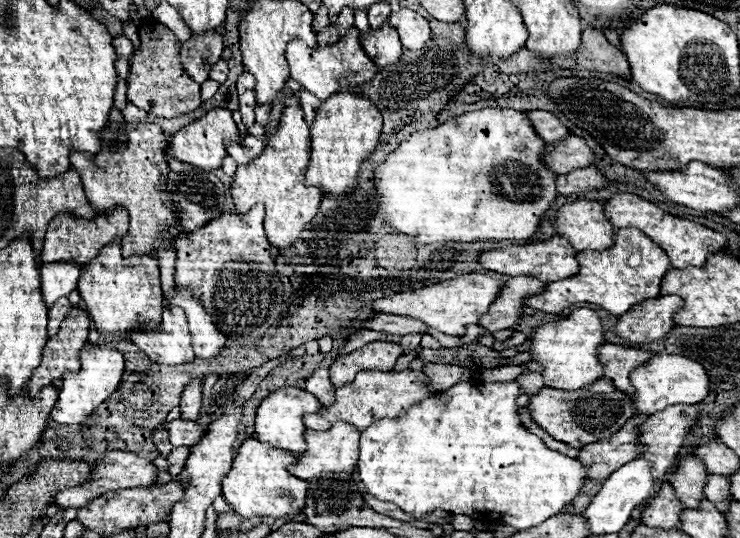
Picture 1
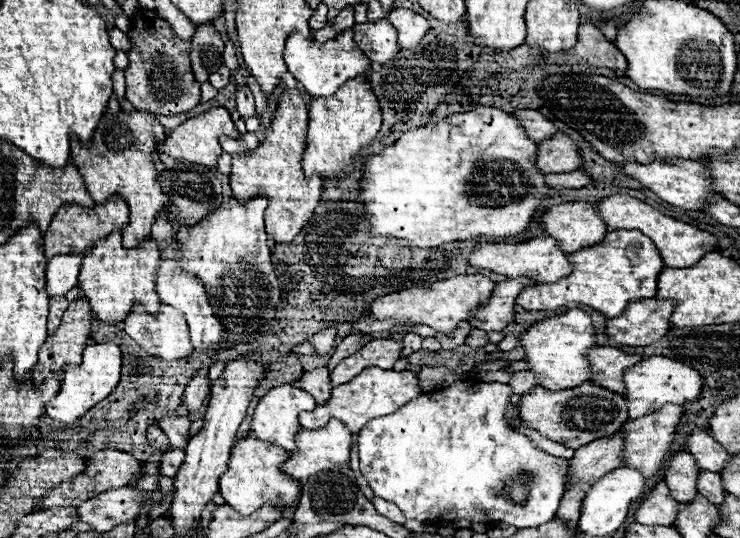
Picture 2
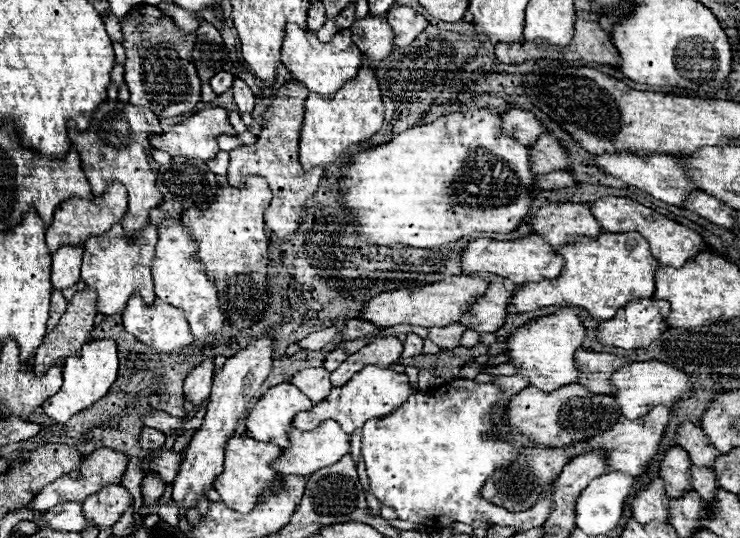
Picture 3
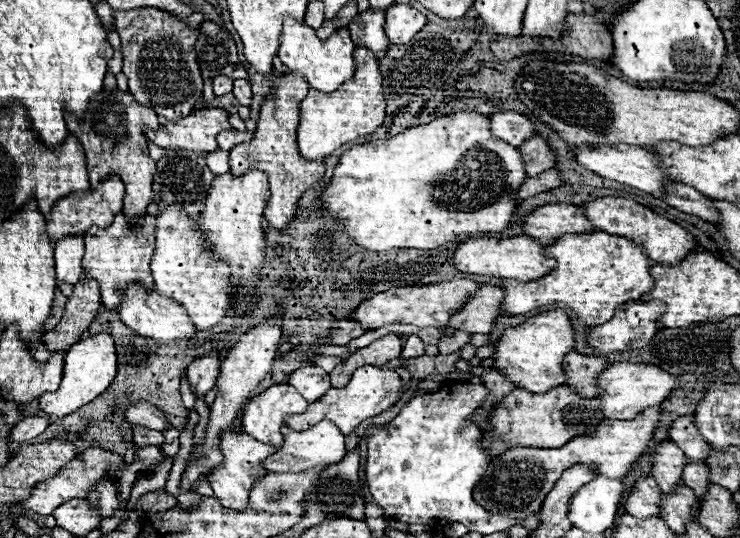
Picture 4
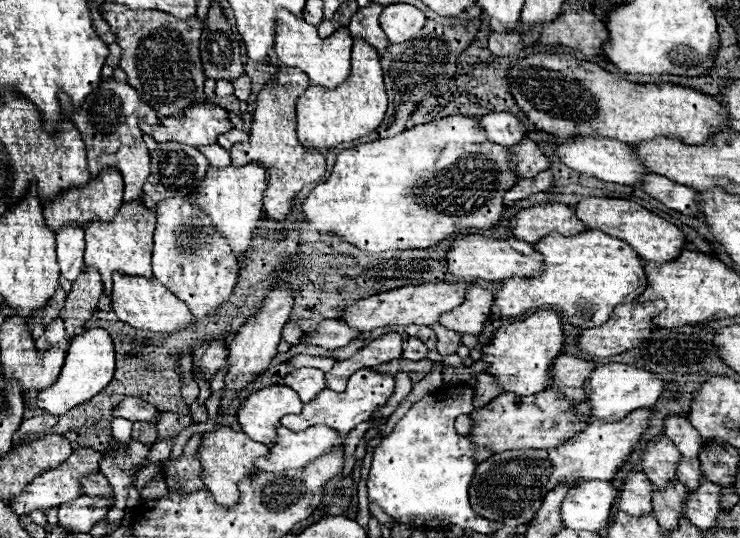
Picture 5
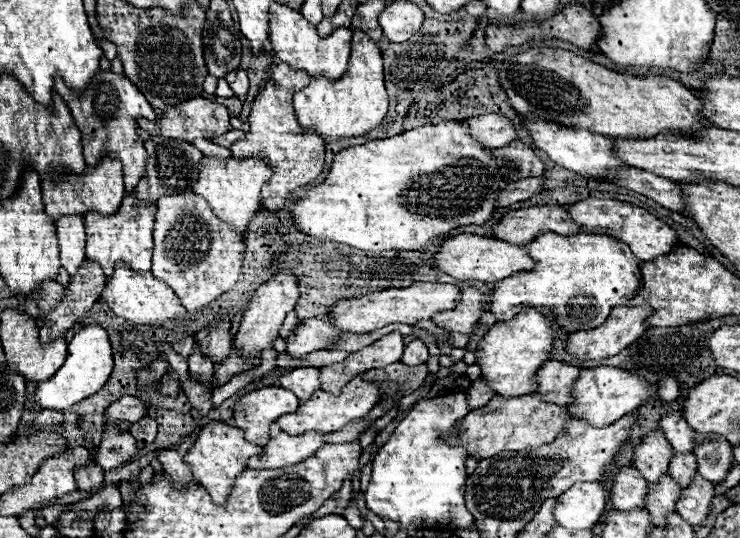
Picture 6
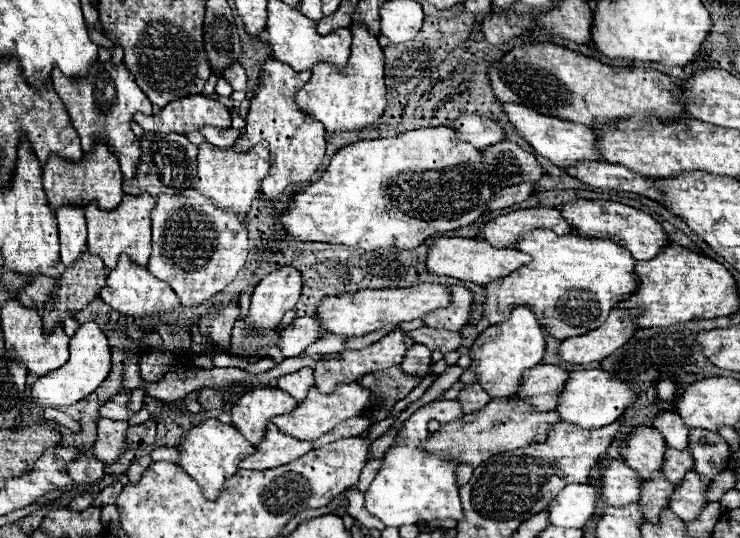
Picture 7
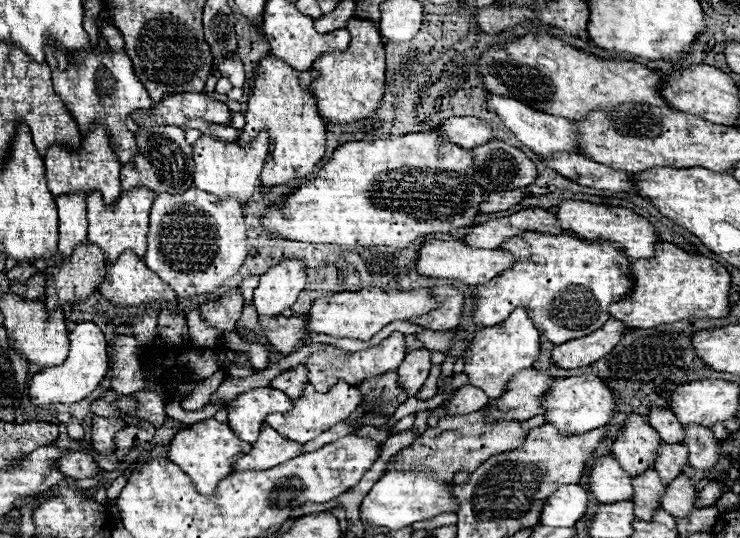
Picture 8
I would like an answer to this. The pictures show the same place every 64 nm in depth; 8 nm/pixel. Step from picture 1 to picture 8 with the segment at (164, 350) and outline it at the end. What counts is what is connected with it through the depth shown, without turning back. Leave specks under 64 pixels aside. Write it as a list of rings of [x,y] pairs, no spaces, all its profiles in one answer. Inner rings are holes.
[[[124,252],[120,254],[120,258],[116,260],[116,264],[110,266],[110,272],[106,276],[106,282],[100,284],[98,292],[112,304],[116,306],[152,306],[162,302],[164,306],[168,304],[176,304],[176,294],[172,292],[172,288],[168,288],[168,284],[164,284],[138,256],[132,256],[132,252]]]

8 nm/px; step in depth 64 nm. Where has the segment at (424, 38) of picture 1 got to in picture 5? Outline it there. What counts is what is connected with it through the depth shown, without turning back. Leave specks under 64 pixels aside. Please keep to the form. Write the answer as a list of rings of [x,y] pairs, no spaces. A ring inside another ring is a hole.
[[[390,4],[380,16],[380,26],[392,44],[402,44],[414,38],[426,22],[424,12],[410,4]]]

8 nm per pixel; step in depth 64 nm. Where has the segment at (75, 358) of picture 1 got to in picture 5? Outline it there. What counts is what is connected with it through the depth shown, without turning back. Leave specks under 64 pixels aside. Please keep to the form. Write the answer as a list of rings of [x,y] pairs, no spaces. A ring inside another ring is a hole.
[[[84,268],[84,272],[72,282],[72,292],[66,298],[66,304],[56,322],[52,322],[46,332],[36,340],[36,350],[44,356],[52,346],[66,348],[78,334],[86,328],[86,322],[98,308],[102,296],[102,280],[94,268]]]

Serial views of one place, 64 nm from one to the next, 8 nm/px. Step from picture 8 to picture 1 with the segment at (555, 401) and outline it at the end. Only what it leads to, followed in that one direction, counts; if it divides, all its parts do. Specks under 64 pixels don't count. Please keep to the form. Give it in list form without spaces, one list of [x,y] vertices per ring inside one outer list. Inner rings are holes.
[[[658,354],[648,364],[642,364],[630,376],[636,394],[632,396],[636,404],[636,414],[654,414],[674,404],[698,404],[708,396],[710,380],[700,362],[682,354]]]

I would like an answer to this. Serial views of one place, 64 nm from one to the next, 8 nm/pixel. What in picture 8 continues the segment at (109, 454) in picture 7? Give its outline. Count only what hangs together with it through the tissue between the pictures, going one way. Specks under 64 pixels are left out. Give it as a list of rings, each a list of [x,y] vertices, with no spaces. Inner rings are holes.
[[[94,416],[92,420],[92,448],[98,454],[110,454],[116,452],[114,434],[126,426],[124,420],[108,420],[104,416]]]

